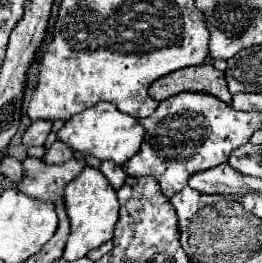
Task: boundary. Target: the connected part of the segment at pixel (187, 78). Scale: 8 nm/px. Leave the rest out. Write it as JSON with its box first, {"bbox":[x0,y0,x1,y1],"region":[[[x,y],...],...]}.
{"bbox":[150,65,232,103],"region":[[[212,65],[186,67],[186,69],[160,77],[156,81],[156,85],[150,87],[150,97],[156,101],[164,101],[182,91],[202,91],[208,95],[216,95],[224,103],[232,101],[224,73],[216,71]]]}

